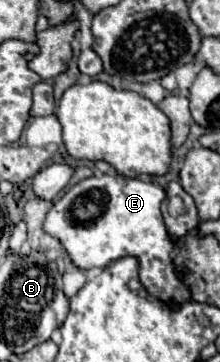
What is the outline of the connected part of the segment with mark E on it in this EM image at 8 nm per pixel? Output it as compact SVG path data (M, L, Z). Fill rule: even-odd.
M89 177L73 185L47 213L43 231L55 237L67 251L71 263L79 269L107 267L121 257L135 257L139 261L141 285L167 307L175 309L191 301L191 289L183 283L181 273L175 269L171 251L175 241L167 233L161 215L161 201L165 189L155 183L127 177Z

